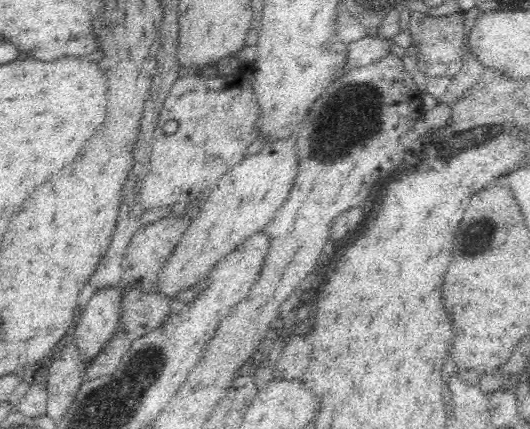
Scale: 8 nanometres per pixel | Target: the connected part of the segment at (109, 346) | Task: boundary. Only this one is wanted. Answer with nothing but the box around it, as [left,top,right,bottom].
[83,331,132,378]

